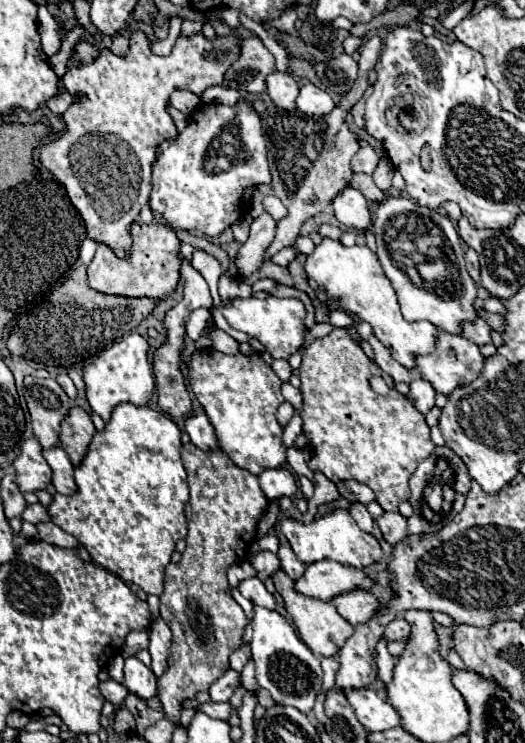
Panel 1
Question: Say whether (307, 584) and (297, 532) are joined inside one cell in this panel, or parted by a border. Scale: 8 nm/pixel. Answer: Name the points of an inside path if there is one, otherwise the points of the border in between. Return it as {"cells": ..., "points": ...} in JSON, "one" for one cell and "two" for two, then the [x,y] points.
{"cells":"two","points":[[306,565],[309,565],[310,563],[315,563],[316,561],[329,559],[362,570]]}

